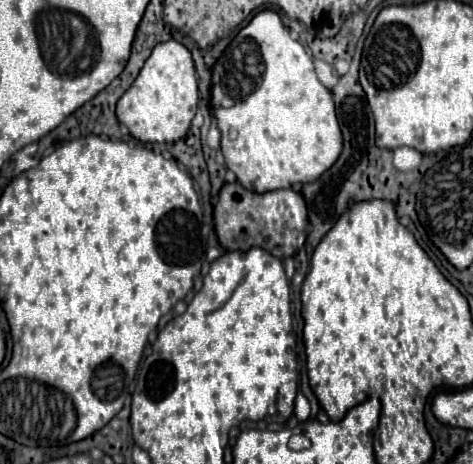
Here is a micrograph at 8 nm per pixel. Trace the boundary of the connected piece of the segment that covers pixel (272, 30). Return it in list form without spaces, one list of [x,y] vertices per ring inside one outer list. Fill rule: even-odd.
[[[274,11],[258,13],[244,29],[240,29],[224,55],[216,61],[212,73],[212,113],[222,131],[222,155],[226,167],[254,193],[288,189],[294,183],[312,183],[326,167],[332,167],[334,159],[342,153],[343,137],[332,93],[318,81],[314,59],[306,53],[302,43],[290,37],[290,31]],[[230,129],[238,131],[236,139],[230,139]]]

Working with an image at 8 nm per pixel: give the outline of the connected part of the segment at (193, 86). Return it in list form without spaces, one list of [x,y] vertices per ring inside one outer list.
[[[178,41],[158,43],[146,59],[140,75],[116,105],[118,121],[130,129],[130,135],[142,143],[176,143],[188,135],[198,109],[198,77],[190,51]]]

